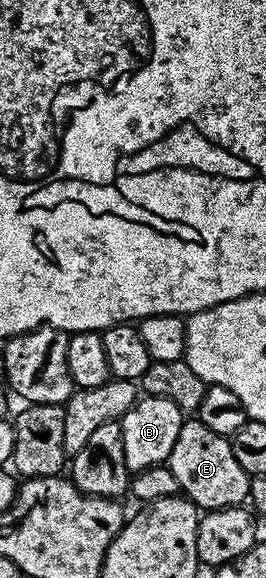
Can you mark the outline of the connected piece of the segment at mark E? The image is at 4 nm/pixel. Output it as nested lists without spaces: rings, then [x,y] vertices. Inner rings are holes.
[[[186,418],[175,449],[171,449],[167,466],[175,473],[184,498],[205,511],[218,511],[224,507],[239,507],[248,500],[250,475],[235,461],[232,442],[226,436],[215,433],[203,425],[200,418]]]

